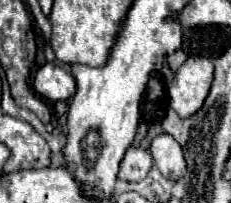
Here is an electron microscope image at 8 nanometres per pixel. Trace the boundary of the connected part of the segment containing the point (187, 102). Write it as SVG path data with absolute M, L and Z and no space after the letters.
M189 56L167 84L169 106L183 118L193 116L207 98L213 80L213 64L205 56Z

